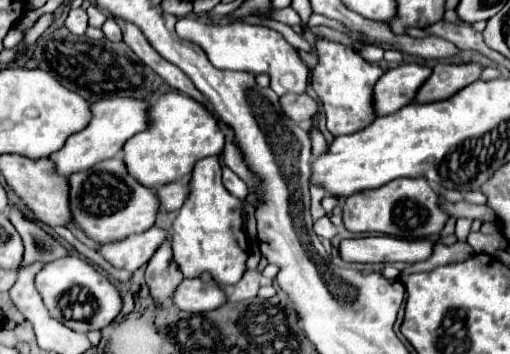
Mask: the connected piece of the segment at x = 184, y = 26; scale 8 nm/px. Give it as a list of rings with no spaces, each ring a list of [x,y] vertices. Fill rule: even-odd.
[[[179,18],[177,20],[177,34],[185,40],[201,44],[207,52],[207,58],[213,66],[221,70],[245,70],[253,74],[269,74],[271,88],[283,94],[303,94],[307,88],[307,66],[299,58],[297,50],[275,30],[263,24],[245,24],[245,22],[229,22],[229,24],[205,24],[195,18]]]

